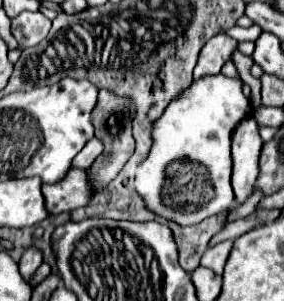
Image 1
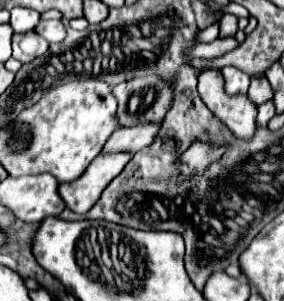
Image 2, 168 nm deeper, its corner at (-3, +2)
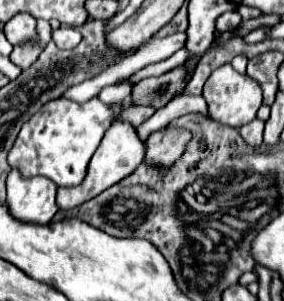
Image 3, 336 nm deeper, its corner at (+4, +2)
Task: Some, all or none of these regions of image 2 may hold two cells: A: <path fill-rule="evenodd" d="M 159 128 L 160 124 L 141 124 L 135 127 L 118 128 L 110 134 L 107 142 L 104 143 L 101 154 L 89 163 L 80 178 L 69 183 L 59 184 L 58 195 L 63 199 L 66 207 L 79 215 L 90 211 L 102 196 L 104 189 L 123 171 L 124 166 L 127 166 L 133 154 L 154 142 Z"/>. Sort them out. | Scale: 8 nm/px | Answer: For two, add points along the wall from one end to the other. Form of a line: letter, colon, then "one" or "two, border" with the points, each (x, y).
A: two, border (101, 154), (113, 151), (129, 151), (132, 154)

